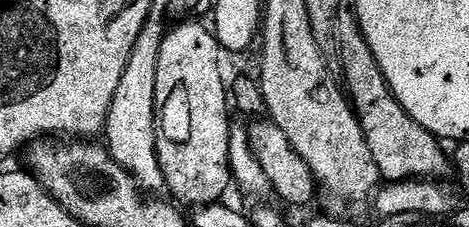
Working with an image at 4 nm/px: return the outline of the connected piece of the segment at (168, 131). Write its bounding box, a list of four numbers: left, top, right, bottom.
[155,19,233,207]

